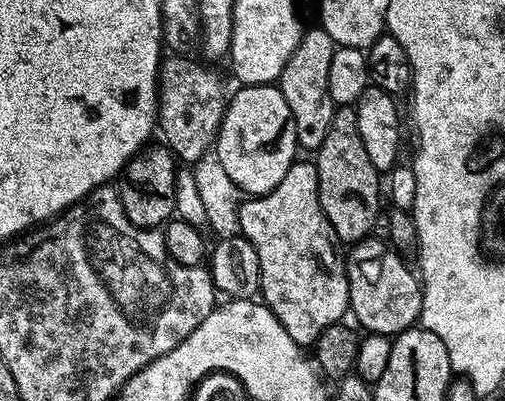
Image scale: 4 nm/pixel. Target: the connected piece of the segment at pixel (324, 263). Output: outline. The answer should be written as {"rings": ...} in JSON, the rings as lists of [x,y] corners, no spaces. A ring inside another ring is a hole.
{"rings":[[[296,161],[289,173],[281,177],[281,185],[268,195],[248,198],[240,205],[241,235],[252,243],[260,261],[259,290],[262,302],[285,325],[285,333],[300,347],[307,349],[316,344],[321,333],[340,322],[349,311],[349,285],[344,256],[339,255],[333,225],[325,217],[319,200],[319,182],[314,162]]]}

